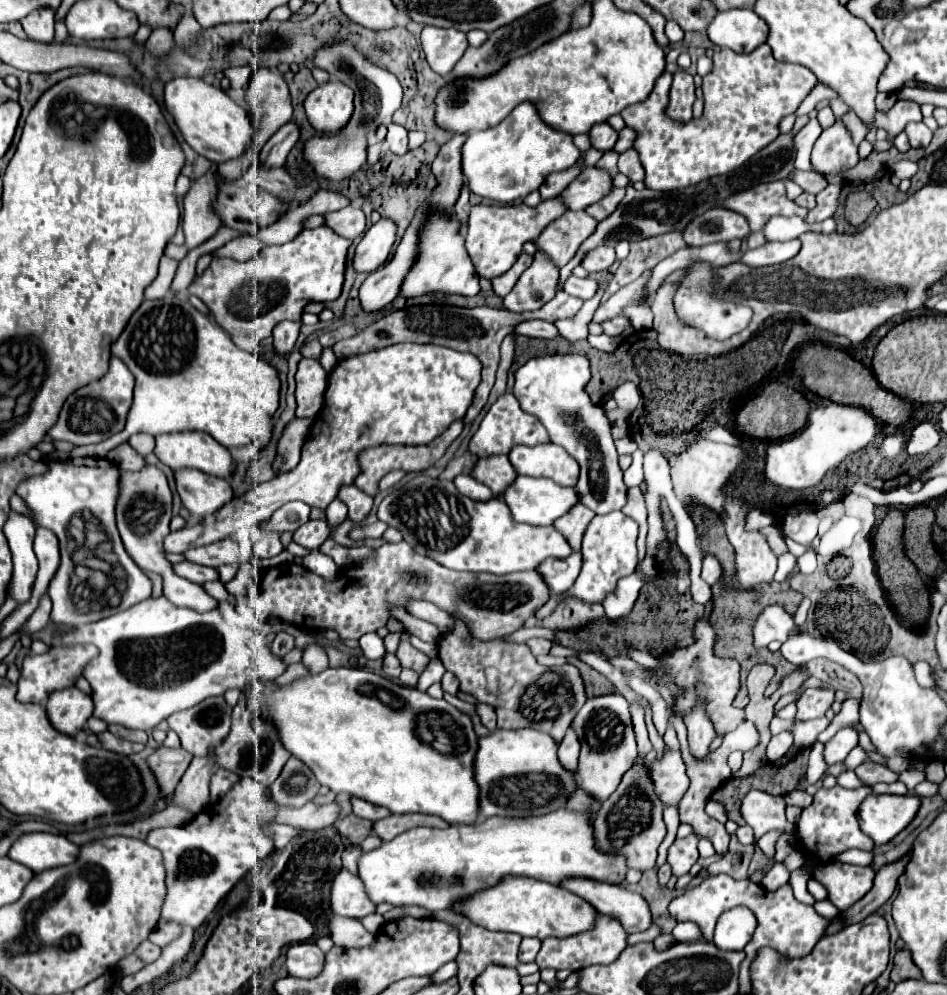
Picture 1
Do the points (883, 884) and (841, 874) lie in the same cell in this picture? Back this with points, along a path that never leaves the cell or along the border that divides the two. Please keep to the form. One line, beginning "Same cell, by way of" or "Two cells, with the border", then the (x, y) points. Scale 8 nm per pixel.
Two cells, with the border (843, 912), (853, 907), (872, 889), (877, 872)

